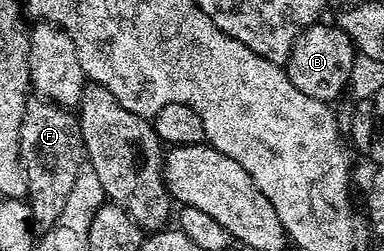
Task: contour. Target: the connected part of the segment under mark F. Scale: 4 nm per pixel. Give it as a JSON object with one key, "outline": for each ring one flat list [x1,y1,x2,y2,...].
{"outline":[[32,100,22,116,20,133,20,167,28,181,26,201,32,213,32,224,43,232,58,220,66,195,78,176,78,168,85,161,83,140,80,139,77,115,71,109,47,100]]}

